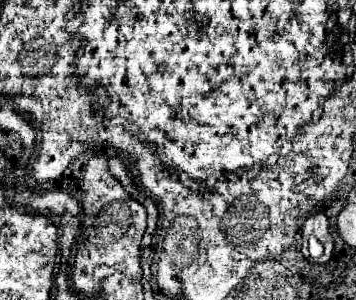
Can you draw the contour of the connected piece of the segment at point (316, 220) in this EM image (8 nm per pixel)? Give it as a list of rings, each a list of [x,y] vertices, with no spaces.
[[[316,212],[316,214],[312,214],[312,216],[308,216],[306,218],[306,222],[302,224],[302,246],[301,252],[303,256],[309,261],[311,257],[308,253],[308,236],[316,236],[322,244],[324,244],[324,248],[326,248],[326,252],[324,252],[324,256],[320,256],[320,258],[316,258],[316,262],[320,262],[320,264],[324,264],[330,260],[330,256],[332,256],[332,250],[334,250],[334,244],[332,244],[332,236],[330,236],[330,224],[328,224],[328,218],[326,218],[326,214],[322,214],[322,212]]]

